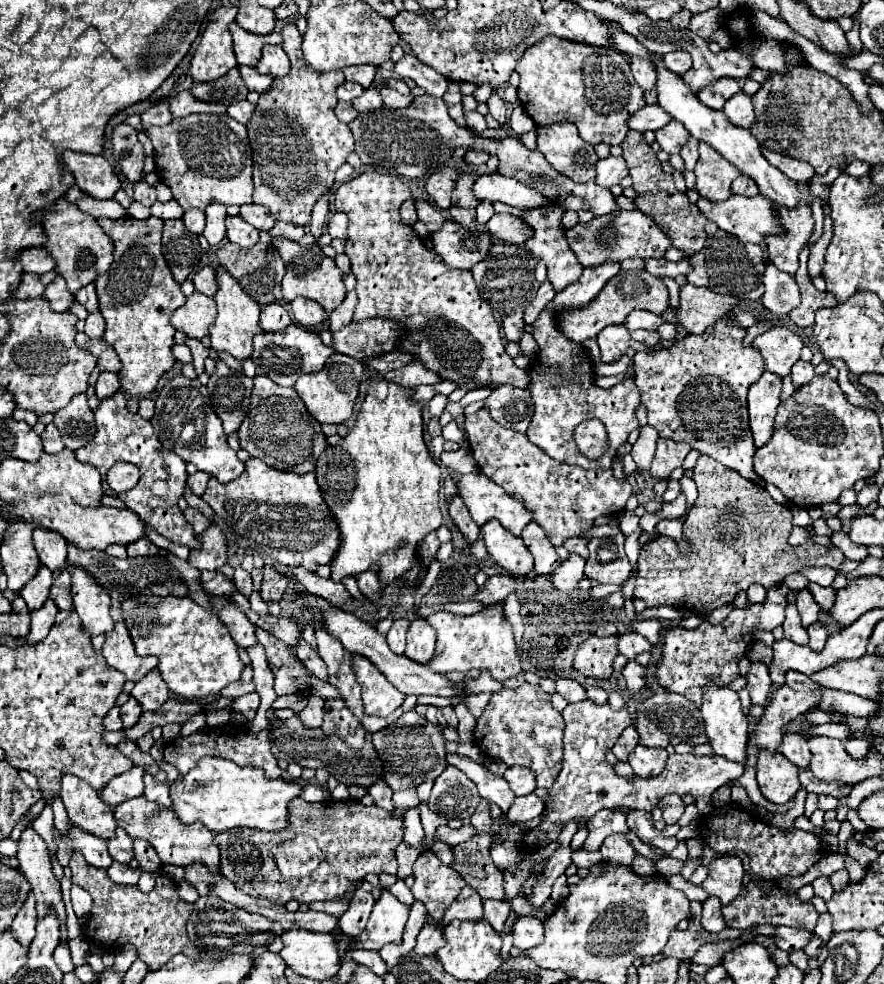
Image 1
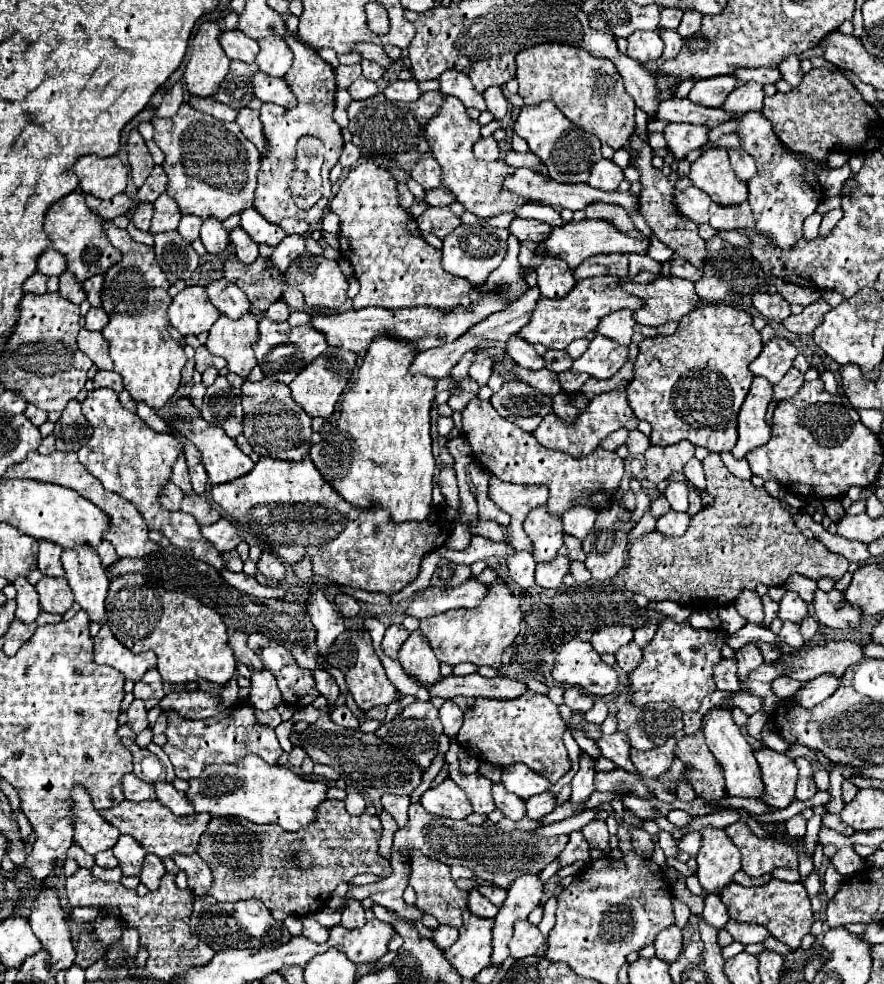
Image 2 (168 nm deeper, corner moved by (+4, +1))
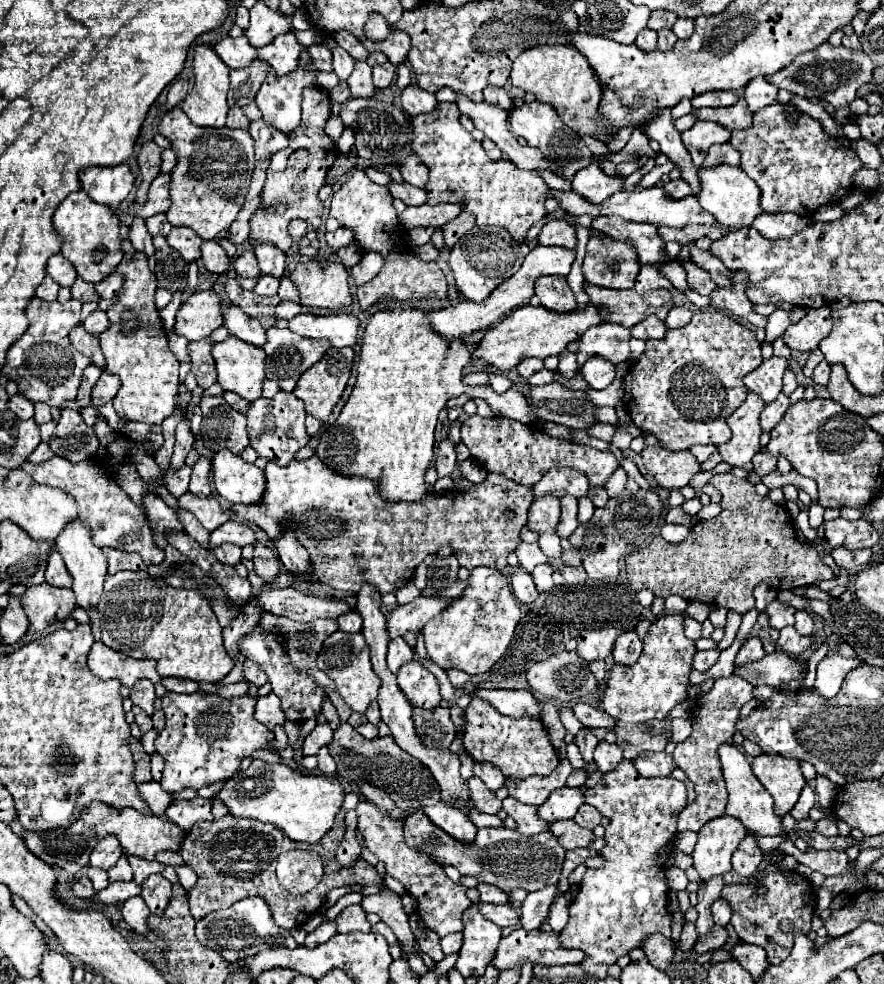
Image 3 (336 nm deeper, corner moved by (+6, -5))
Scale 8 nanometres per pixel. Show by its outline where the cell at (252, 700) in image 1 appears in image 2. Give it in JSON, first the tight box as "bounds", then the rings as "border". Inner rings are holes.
{"bounds":[251,706,281,728],"border":[[[251,706],[251,710],[255,712],[255,718],[261,722],[261,724],[267,724],[271,728],[275,728],[279,722],[281,722],[281,716],[277,710],[267,710],[267,712],[261,712],[261,710],[255,710],[255,706]]]}

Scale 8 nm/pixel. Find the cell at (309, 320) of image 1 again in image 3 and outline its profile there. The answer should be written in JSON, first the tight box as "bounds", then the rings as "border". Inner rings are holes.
{"bounds":[279,274,299,300],"border":[[[283,274],[283,278],[281,278],[279,298],[281,298],[281,300],[299,300],[299,296],[297,296],[297,286],[291,282],[291,278],[289,278],[287,274]]]}

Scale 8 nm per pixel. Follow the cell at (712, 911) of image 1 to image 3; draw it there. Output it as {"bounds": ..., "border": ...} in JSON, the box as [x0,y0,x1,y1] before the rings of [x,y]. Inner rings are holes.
{"bounds":[711,898,731,926],"border":[[[717,898],[717,900],[713,902],[711,910],[713,910],[713,920],[715,920],[715,924],[719,924],[719,926],[729,924],[729,920],[731,920],[731,906],[729,906],[723,898]]]}

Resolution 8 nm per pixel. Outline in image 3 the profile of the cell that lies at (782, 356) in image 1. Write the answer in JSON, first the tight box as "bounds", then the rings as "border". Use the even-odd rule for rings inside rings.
{"bounds":[743,356,787,404],"border":[[[773,356],[769,360],[763,360],[763,364],[759,368],[755,368],[753,372],[749,372],[743,378],[743,382],[745,382],[745,386],[747,386],[749,392],[759,394],[763,398],[763,402],[769,404],[781,392],[785,368],[787,368],[787,360]]]}

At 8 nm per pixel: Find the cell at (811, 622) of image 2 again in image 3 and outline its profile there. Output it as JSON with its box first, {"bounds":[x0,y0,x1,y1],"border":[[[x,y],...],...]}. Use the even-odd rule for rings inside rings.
{"bounds":[795,610,813,636],"border":[[[805,610],[795,612],[795,630],[805,636],[813,632],[813,618],[809,616],[809,612],[805,612]]]}

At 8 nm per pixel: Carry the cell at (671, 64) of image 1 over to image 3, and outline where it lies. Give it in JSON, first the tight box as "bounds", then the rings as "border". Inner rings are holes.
{"bounds":[657,28,677,50],"border":[[[667,28],[659,30],[657,34],[659,34],[659,40],[657,40],[657,48],[659,50],[671,50],[673,44],[677,42],[677,36],[671,30],[667,30]]]}

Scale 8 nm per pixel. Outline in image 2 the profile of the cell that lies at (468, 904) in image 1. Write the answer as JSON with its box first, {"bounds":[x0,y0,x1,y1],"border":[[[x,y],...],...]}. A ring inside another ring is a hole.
{"bounds":[467,888,499,918],"border":[[[475,888],[469,892],[469,898],[467,898],[467,910],[475,916],[481,916],[481,918],[495,918],[495,914],[499,912],[497,906],[493,906],[487,898],[483,898]]]}

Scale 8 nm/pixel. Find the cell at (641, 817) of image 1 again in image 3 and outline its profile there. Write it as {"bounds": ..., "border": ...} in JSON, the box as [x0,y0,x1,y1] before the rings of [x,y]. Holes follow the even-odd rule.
{"bounds":[674,832,697,854],"border":[[[694,832],[678,833],[674,840],[675,848],[685,852],[685,854],[691,854],[695,844],[697,844],[697,834]]]}

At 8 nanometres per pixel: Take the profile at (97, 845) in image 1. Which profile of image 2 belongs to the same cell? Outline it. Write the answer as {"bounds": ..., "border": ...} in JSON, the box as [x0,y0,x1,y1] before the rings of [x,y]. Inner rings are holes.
{"bounds":[95,850,117,868],"border":[[[107,850],[107,852],[95,856],[95,864],[101,866],[101,868],[115,868],[117,866],[117,858],[113,856],[111,850]]]}

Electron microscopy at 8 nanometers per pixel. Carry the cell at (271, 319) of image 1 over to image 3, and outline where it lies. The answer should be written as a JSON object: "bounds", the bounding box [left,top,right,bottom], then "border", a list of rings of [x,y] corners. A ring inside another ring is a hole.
{"bounds":[277,302,301,320],"border":[[[279,302],[277,304],[277,318],[291,320],[297,314],[301,314],[301,304],[299,302]]]}

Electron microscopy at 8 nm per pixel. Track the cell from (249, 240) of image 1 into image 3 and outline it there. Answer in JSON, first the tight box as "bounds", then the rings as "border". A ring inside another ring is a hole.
{"bounds":[233,250,261,278],"border":[[[245,250],[241,256],[237,256],[233,268],[235,268],[237,276],[241,276],[241,278],[259,278],[261,276],[253,250]]]}

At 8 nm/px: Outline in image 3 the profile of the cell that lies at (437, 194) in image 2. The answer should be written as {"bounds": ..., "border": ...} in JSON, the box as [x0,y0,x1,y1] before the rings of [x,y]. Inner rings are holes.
{"bounds":[387,180,427,206],"border":[[[391,180],[391,182],[387,184],[387,190],[389,190],[395,198],[403,200],[407,206],[421,206],[421,204],[425,204],[427,192],[425,192],[423,188],[415,188],[415,186],[407,184],[407,182],[393,182],[393,180]]]}

